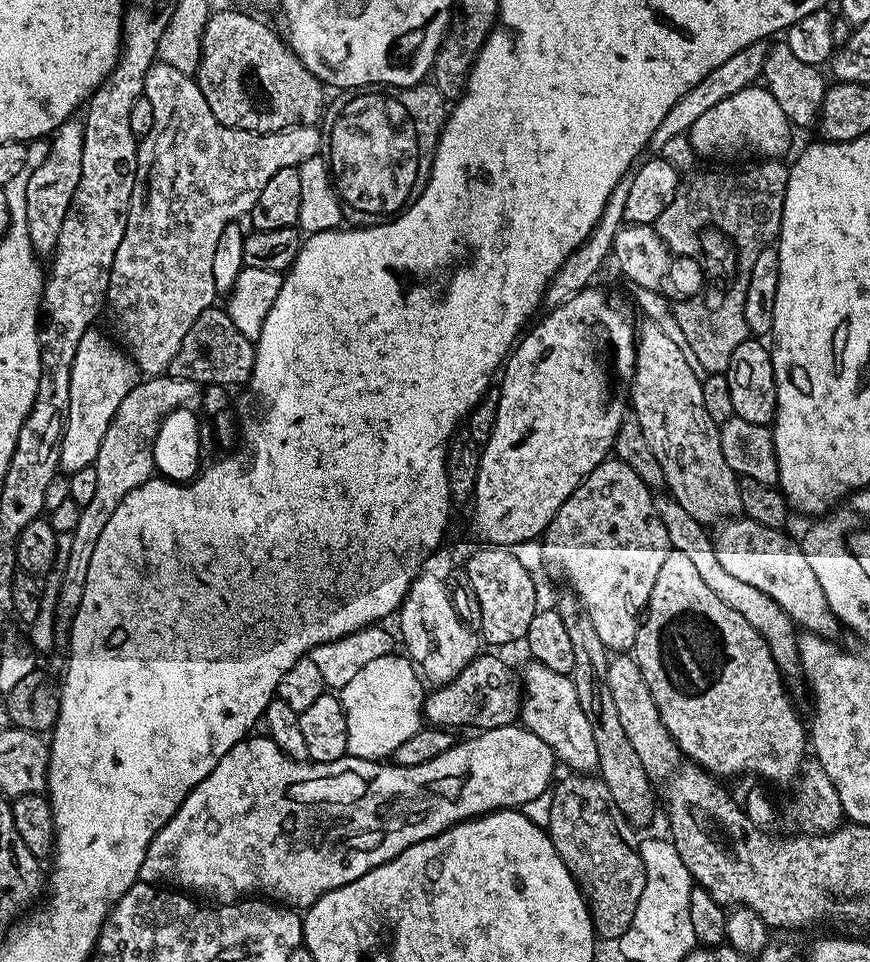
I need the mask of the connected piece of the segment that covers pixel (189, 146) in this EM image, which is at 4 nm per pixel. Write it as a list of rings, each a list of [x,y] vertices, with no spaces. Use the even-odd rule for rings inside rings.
[[[159,62],[152,65],[152,69],[146,74],[146,86],[144,87],[144,97],[150,102],[150,107],[154,110],[154,126],[150,126],[150,134],[146,134],[139,141],[136,153],[138,154],[138,170],[136,171],[136,185],[132,201],[128,203],[128,221],[126,230],[122,234],[122,243],[118,245],[118,254],[114,254],[114,266],[110,266],[110,286],[105,300],[107,309],[114,316],[115,335],[121,345],[127,350],[129,356],[135,361],[137,369],[145,375],[163,375],[177,354],[182,340],[186,338],[186,333],[194,324],[202,310],[213,307],[217,303],[218,295],[214,286],[213,277],[213,257],[214,250],[217,249],[218,238],[221,237],[228,223],[239,221],[244,216],[251,213],[253,206],[258,202],[258,194],[262,194],[262,186],[278,174],[278,170],[287,168],[299,168],[306,158],[314,158],[322,152],[322,132],[319,127],[311,124],[294,126],[293,128],[283,128],[277,132],[247,132],[238,130],[230,126],[222,126],[218,118],[210,110],[206,98],[202,94],[200,85],[185,69],[175,68],[169,64]]]

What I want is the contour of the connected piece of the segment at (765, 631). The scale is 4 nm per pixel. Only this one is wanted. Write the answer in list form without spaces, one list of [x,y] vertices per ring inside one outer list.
[[[664,496],[655,497],[656,513],[662,518],[662,526],[666,526],[666,538],[671,550],[682,550],[687,560],[698,569],[698,575],[705,580],[706,586],[710,586],[710,591],[718,594],[718,598],[722,598],[722,602],[726,602],[730,610],[738,610],[738,614],[742,614],[742,618],[746,618],[746,622],[750,622],[750,626],[754,626],[754,630],[758,630],[758,634],[764,636],[764,641],[772,651],[774,662],[780,667],[781,673],[788,674],[792,664],[794,668],[798,660],[797,625],[793,624],[790,617],[780,609],[778,602],[774,602],[774,598],[762,594],[762,590],[749,586],[747,582],[741,582],[727,573],[722,562],[718,562],[716,545],[705,525],[699,524],[689,512],[682,510],[678,501]]]

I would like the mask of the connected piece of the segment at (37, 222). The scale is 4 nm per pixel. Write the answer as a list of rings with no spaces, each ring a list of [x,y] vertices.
[[[79,119],[65,121],[56,129],[47,145],[46,155],[31,169],[26,186],[26,214],[28,215],[28,233],[33,249],[37,253],[51,254],[56,251],[58,234],[72,199],[78,190],[78,178],[82,174],[82,138],[84,126]]]

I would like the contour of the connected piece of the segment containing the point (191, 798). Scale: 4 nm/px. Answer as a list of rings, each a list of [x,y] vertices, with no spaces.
[[[515,723],[498,726],[494,730],[480,730],[472,735],[476,736],[470,737],[469,740],[462,741],[461,739],[445,753],[418,766],[402,766],[393,762],[380,764],[384,762],[376,758],[350,755],[325,764],[313,764],[308,760],[291,760],[290,757],[285,756],[282,750],[278,750],[276,743],[269,740],[267,736],[249,735],[238,741],[223,756],[218,762],[218,766],[214,766],[212,773],[185,798],[180,809],[174,814],[174,818],[170,818],[170,822],[166,822],[166,826],[162,826],[162,830],[158,830],[158,834],[146,850],[140,880],[143,883],[154,885],[163,882],[168,886],[175,885],[172,883],[177,880],[178,883],[185,884],[185,886],[180,886],[187,889],[189,893],[201,892],[204,896],[224,896],[220,898],[248,898],[256,893],[269,901],[283,902],[293,910],[307,910],[314,901],[325,896],[330,890],[338,890],[342,886],[362,878],[362,874],[390,862],[398,854],[402,854],[402,850],[406,850],[426,838],[434,838],[438,833],[445,832],[454,824],[461,824],[463,820],[474,820],[478,816],[485,816],[488,812],[523,809],[525,807],[523,804],[528,804],[531,800],[538,799],[544,791],[544,795],[549,791],[550,785],[553,783],[552,771],[558,768],[558,761],[556,755],[550,750],[550,746],[546,746],[546,742],[542,742],[542,738],[538,738],[538,734]]]

